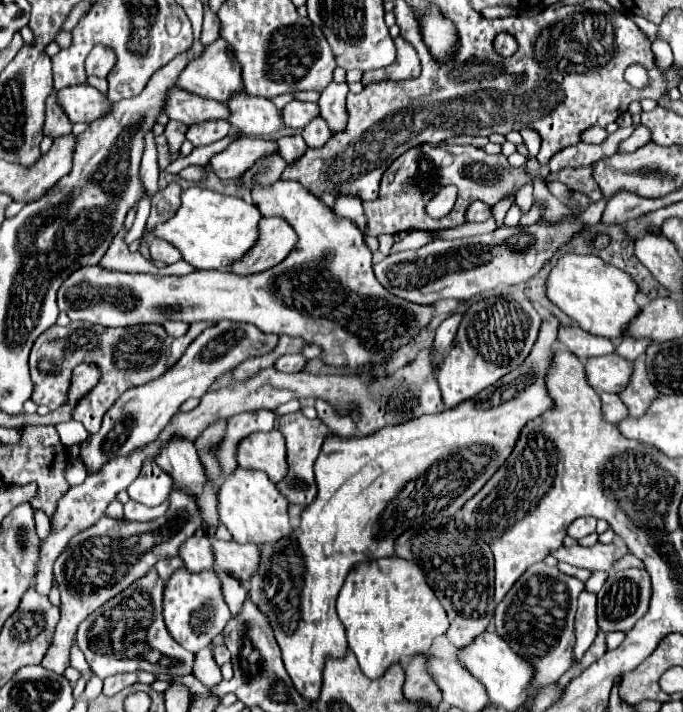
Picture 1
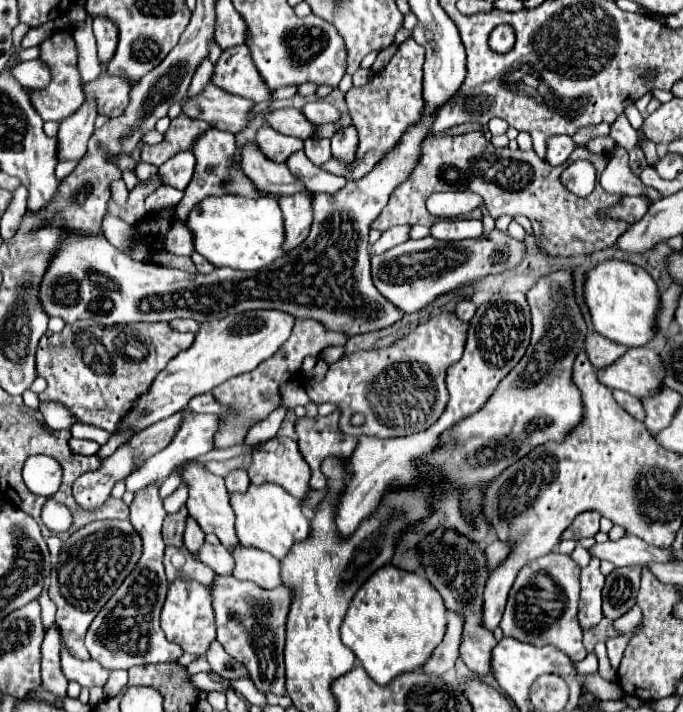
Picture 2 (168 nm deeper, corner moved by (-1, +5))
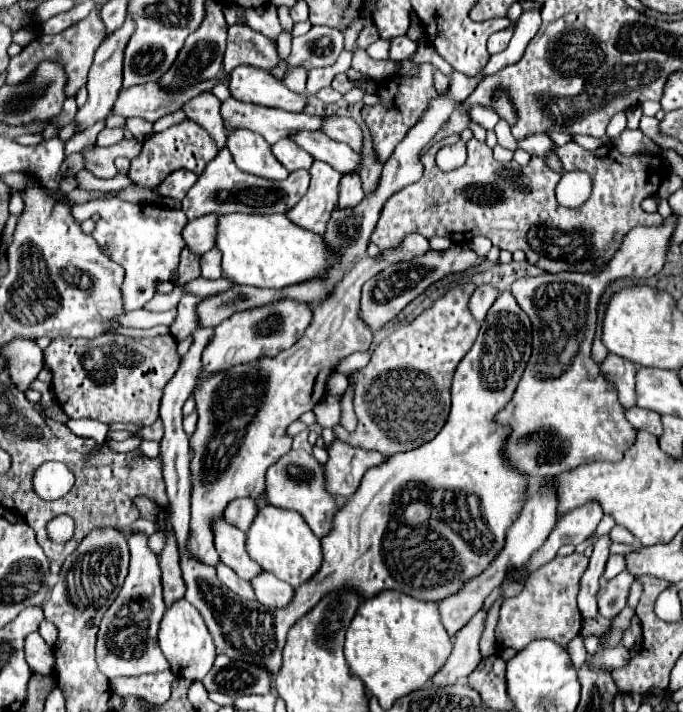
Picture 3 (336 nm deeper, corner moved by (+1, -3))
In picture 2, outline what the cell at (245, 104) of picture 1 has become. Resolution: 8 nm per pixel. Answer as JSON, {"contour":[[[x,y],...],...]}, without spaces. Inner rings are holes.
{"contour":[[[280,109],[280,111],[274,111],[274,113],[270,113],[266,117],[266,123],[272,129],[276,129],[278,133],[294,135],[294,137],[300,137],[302,141],[306,141],[310,137],[316,137],[316,129],[318,129],[298,109]]]}

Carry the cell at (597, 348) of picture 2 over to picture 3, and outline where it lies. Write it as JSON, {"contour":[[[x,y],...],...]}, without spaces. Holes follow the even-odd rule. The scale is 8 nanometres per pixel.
{"contour":[[[608,353],[606,359],[600,363],[600,373],[606,377],[612,389],[616,389],[618,399],[624,407],[636,405],[636,393],[634,393],[636,365],[632,361],[618,357],[614,353]]]}

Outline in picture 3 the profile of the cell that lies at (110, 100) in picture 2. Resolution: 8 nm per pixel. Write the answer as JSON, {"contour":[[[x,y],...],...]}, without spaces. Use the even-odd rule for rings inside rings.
{"contour":[[[216,79],[204,81],[200,85],[182,89],[178,93],[170,93],[170,91],[162,89],[158,83],[144,83],[144,85],[120,89],[120,95],[112,107],[112,113],[120,115],[120,117],[142,117],[142,119],[154,123],[156,119],[164,117],[166,113],[180,109],[194,95],[198,95],[202,91],[210,91],[214,83],[216,83]]]}

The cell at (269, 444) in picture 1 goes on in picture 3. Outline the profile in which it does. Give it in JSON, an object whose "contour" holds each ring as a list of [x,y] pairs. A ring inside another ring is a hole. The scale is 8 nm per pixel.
{"contour":[[[290,449],[266,471],[266,489],[264,495],[270,505],[282,509],[298,511],[316,537],[324,537],[332,527],[332,517],[336,513],[336,503],[330,493],[324,493],[324,471],[322,465],[302,449]]]}

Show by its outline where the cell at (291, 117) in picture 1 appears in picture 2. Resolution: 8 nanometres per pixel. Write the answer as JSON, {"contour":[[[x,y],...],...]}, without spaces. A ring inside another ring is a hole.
{"contour":[[[326,101],[306,103],[304,109],[302,109],[302,113],[306,115],[308,121],[312,121],[316,125],[322,125],[322,123],[338,123],[340,117],[342,117],[342,113],[334,105],[326,103]]]}

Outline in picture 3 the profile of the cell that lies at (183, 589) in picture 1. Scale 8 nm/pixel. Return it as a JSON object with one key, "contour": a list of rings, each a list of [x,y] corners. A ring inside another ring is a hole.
{"contour":[[[178,599],[174,605],[166,607],[166,613],[160,621],[160,631],[158,631],[158,643],[164,653],[164,657],[170,661],[170,669],[178,677],[186,677],[190,681],[202,681],[204,675],[212,669],[214,659],[216,659],[216,647],[214,639],[200,617],[198,609],[188,605],[186,599]]]}

